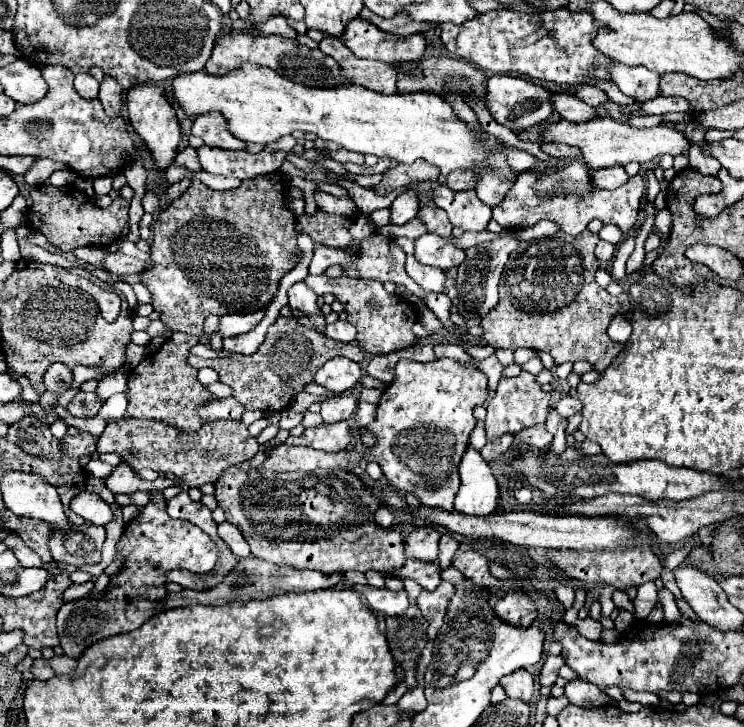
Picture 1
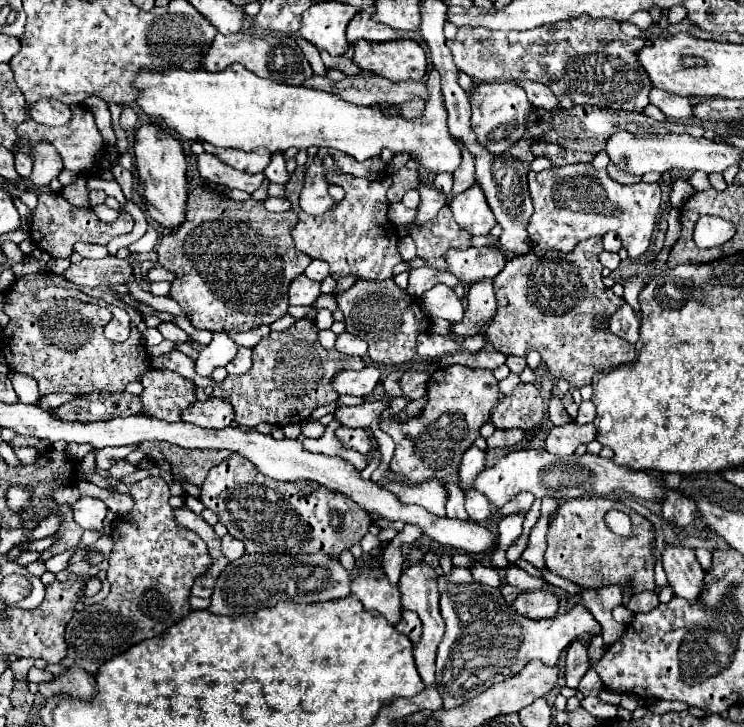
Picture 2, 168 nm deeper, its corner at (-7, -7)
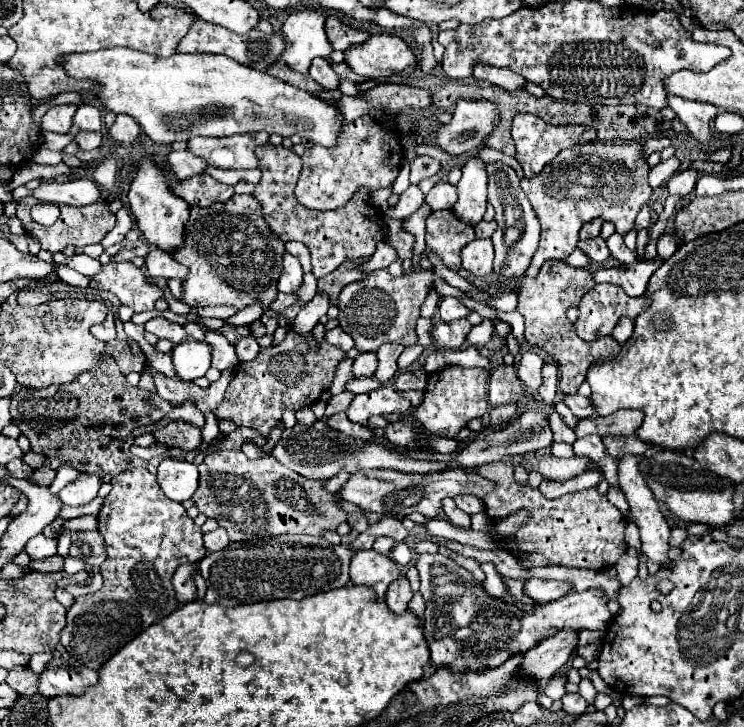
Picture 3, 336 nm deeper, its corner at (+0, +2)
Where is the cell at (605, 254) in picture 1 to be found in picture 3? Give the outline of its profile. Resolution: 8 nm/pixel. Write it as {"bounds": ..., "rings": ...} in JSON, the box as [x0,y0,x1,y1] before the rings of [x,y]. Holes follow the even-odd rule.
{"bounds":[578,238,610,264],"rings":[[[590,238],[590,240],[580,240],[578,246],[598,264],[604,264],[610,258],[610,250],[602,238]]]}

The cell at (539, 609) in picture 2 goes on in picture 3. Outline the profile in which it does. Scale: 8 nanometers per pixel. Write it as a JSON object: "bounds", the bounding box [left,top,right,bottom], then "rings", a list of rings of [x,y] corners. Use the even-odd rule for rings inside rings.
{"bounds":[524,578,572,604],"rings":[[[532,578],[524,584],[524,594],[540,604],[558,600],[558,598],[566,596],[570,590],[572,590],[572,586],[568,582],[560,582],[560,580],[536,580],[536,578]]]}

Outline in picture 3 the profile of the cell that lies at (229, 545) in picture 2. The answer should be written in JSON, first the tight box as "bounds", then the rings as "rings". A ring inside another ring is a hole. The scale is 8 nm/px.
{"bounds":[204,528,230,552],"rings":[[[216,528],[214,532],[204,534],[204,546],[206,546],[208,552],[218,552],[218,550],[222,550],[228,542],[230,542],[230,538],[228,538],[226,530],[222,530],[222,528]]]}

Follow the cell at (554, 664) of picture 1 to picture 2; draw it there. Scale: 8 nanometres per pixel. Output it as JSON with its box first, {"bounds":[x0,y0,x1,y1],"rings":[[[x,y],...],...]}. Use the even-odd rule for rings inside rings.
{"bounds":[565,639,589,689],"rings":[[[577,639],[567,649],[567,661],[565,661],[565,683],[567,687],[577,689],[581,677],[589,669],[589,657],[587,657],[587,641]]]}

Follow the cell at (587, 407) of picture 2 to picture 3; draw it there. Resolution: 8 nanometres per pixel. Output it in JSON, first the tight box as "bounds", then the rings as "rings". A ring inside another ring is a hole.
{"bounds":[564,396,594,418],"rings":[[[566,396],[564,398],[564,402],[566,402],[566,406],[572,410],[572,414],[576,416],[576,418],[590,418],[590,416],[594,416],[594,408],[590,406],[590,400],[588,398],[584,398],[584,396]]]}

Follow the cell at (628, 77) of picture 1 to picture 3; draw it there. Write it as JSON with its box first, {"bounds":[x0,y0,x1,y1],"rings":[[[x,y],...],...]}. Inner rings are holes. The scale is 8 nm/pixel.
{"bounds":[668,94,728,150],"rings":[[[668,94],[668,106],[686,125],[692,136],[708,146],[710,150],[720,150],[728,146],[728,140],[722,140],[711,130],[710,123],[719,113],[719,108],[708,103],[685,100],[674,94]]]}

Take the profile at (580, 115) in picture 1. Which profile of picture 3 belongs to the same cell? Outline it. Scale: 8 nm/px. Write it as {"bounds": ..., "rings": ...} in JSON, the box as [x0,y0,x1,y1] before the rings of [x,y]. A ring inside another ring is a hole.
{"bounds":[472,64,526,92],"rings":[[[478,64],[472,76],[476,80],[492,82],[492,84],[496,84],[496,86],[508,90],[508,92],[524,90],[524,84],[526,84],[526,80],[510,68],[496,68],[496,66],[486,66],[486,64]]]}

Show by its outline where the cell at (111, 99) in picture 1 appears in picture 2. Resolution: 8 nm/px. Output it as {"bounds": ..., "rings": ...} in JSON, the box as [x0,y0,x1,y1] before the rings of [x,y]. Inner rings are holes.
{"bounds":[121,107,137,131],"rings":[[[129,107],[123,109],[123,113],[121,113],[121,127],[125,131],[135,131],[135,127],[137,127],[137,113],[133,109],[129,109]]]}

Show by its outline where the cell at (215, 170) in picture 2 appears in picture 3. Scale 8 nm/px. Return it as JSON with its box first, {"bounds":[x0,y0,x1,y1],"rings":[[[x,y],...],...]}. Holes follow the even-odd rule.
{"bounds":[168,150,208,180],"rings":[[[174,150],[174,152],[170,152],[168,154],[168,164],[170,164],[170,168],[176,172],[176,176],[180,180],[202,174],[208,168],[208,164],[202,162],[202,158],[194,156],[190,150]]]}

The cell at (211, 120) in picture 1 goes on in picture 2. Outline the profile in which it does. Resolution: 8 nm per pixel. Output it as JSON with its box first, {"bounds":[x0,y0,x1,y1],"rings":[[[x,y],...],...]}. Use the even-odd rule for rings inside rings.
{"bounds":[203,143,271,173],"rings":[[[205,143],[203,147],[207,153],[221,159],[225,165],[245,171],[245,173],[263,173],[265,167],[271,163],[271,151],[266,151],[266,149],[246,152],[237,149],[219,149],[209,143]]]}

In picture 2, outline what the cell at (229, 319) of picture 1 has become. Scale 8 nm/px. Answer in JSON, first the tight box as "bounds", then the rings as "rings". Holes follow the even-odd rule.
{"bounds":[195,333,237,377],"rings":[[[213,333],[213,341],[199,351],[195,371],[201,377],[211,377],[217,367],[225,367],[237,353],[237,345],[227,333]]]}

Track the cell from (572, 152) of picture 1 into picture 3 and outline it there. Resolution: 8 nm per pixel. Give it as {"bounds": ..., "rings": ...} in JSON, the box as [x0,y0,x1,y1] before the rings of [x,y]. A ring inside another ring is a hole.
{"bounds":[512,114,596,176],"rings":[[[516,114],[514,122],[512,122],[512,138],[516,144],[516,152],[518,152],[516,160],[522,164],[524,174],[534,176],[564,148],[592,142],[596,138],[596,132],[586,130],[584,126],[552,126],[534,114]]]}

